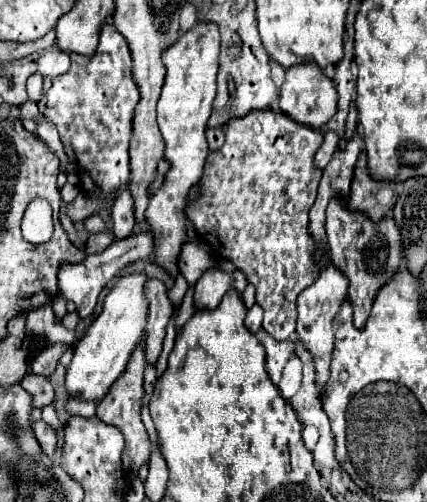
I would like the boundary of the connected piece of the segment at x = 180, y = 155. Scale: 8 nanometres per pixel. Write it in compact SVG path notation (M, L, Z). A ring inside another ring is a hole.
M196 21L188 31L178 33L178 41L174 41L174 45L170 45L166 53L162 53L166 81L158 101L158 125L166 141L164 157L172 163L172 167L164 177L162 189L158 189L150 199L150 205L146 209L146 221L150 223L150 229L156 237L154 249L156 261L160 267L170 271L172 277L178 275L176 255L180 251L180 245L186 241L184 199L188 189L194 183L198 183L198 177L202 177L204 163L210 153L204 131L216 95L218 55L220 55L218 25L210 25L208 21Z

